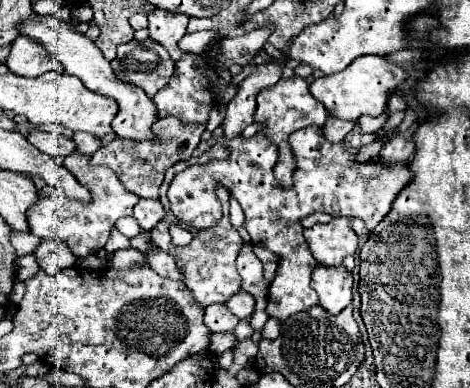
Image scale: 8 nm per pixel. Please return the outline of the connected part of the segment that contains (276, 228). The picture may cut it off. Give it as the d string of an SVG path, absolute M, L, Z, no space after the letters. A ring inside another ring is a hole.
M306 127L302 131L294 131L294 135L288 137L288 143L294 153L296 169L294 169L294 185L290 189L282 189L274 179L274 165L278 159L278 147L270 143L262 133L256 133L250 139L210 139L200 141L200 145L194 149L192 156L200 156L214 145L226 145L230 149L230 157L224 161L212 159L206 165L192 165L178 173L174 181L168 187L168 199L172 213L184 221L190 227L204 229L208 227L208 221L218 221L220 217L220 201L214 195L216 181L224 183L224 187L240 201L242 211L246 215L244 225L250 233L250 239L254 245L260 245L264 249L270 249L274 255L278 255L278 269L276 277L270 283L268 289L268 315L284 323L290 315L296 315L300 311L306 311L314 305L318 305L318 295L310 287L310 275L314 267L318 265L312 257L308 243L304 239L304 227L302 219L310 213L324 211L324 213L336 213L336 215L348 215L348 217L360 217L368 225L368 229L374 229L382 217L388 215L394 197L398 191L410 181L412 173L406 163L398 163L394 167L384 167L378 161L370 163L356 163L356 151L344 149L342 143L332 145L322 137L320 127ZM334 199L344 199L344 207L336 207Z

